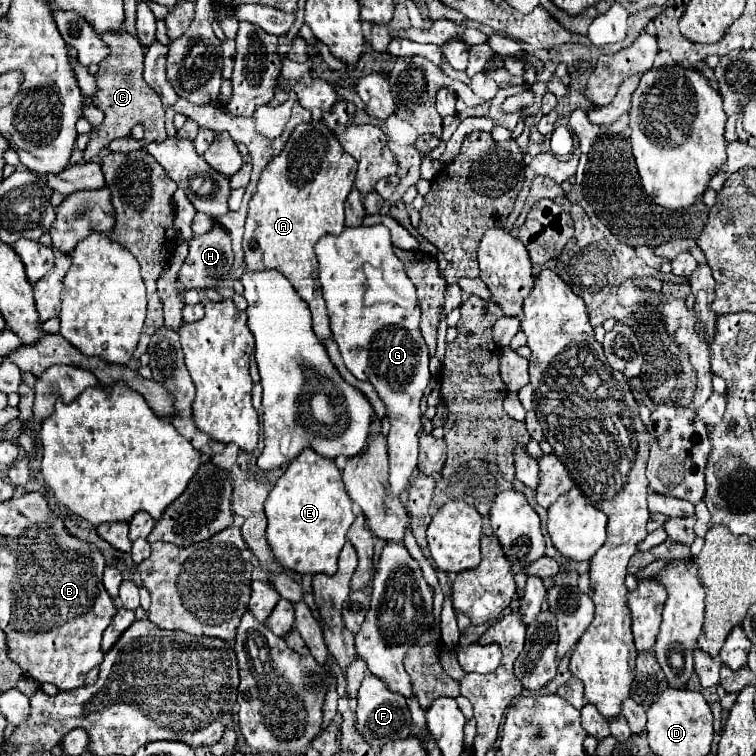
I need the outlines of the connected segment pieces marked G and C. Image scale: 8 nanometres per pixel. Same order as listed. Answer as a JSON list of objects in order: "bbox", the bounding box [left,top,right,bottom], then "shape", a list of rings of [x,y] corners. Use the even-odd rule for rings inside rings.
[{"bbox":[315,225,429,497],"shape":[[[383,225],[375,227],[345,227],[341,235],[323,235],[317,245],[315,245],[315,255],[319,261],[319,281],[323,289],[323,299],[327,303],[327,311],[331,317],[331,331],[333,339],[339,345],[341,357],[345,361],[345,367],[361,381],[371,381],[375,391],[379,393],[381,401],[387,407],[391,429],[387,435],[387,445],[389,445],[389,477],[387,477],[387,493],[393,497],[401,497],[403,491],[409,487],[409,479],[417,467],[417,455],[419,455],[419,443],[417,443],[417,433],[421,429],[421,397],[425,387],[429,385],[429,353],[427,345],[423,341],[423,335],[419,331],[419,304],[417,299],[417,289],[409,277],[403,271],[403,263],[399,257],[393,253],[393,245],[389,239],[389,229]],[[363,263],[371,263],[375,267],[383,269],[383,281],[387,283],[389,289],[385,289],[385,299],[379,301],[373,307],[363,305],[361,297],[363,291],[367,289],[367,277],[363,275]]]},{"bbox":[83,31,167,161],"shape":[[[125,31],[103,33],[101,39],[109,45],[109,55],[99,63],[99,71],[95,75],[97,93],[91,99],[105,113],[105,119],[99,127],[95,127],[89,133],[89,143],[83,151],[83,161],[93,159],[113,139],[129,135],[137,123],[141,123],[145,127],[145,143],[151,143],[151,141],[161,143],[167,139],[163,103],[161,103],[159,95],[143,79],[143,49],[141,49],[139,41]]]}]

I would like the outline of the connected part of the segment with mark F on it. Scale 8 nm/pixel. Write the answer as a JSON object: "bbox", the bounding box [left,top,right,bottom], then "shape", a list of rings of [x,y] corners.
{"bbox":[357,673,411,749],"shape":[[[371,673],[365,675],[361,687],[359,687],[359,705],[357,705],[357,731],[361,737],[373,747],[379,749],[387,741],[393,739],[405,739],[411,735],[411,715],[405,703],[405,697],[399,697],[399,693],[391,693],[379,677],[371,677]]]}

